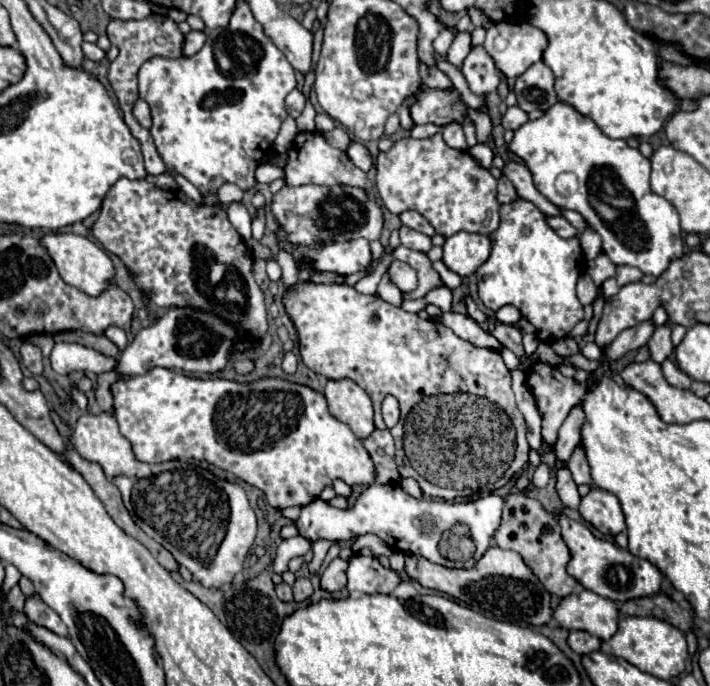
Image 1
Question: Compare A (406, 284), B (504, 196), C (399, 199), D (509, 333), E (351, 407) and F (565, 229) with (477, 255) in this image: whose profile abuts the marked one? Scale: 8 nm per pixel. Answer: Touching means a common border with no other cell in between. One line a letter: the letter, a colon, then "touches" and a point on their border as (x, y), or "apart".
A: apart
B: apart
C: touches (467, 231)
D: apart
E: apart
F: apart

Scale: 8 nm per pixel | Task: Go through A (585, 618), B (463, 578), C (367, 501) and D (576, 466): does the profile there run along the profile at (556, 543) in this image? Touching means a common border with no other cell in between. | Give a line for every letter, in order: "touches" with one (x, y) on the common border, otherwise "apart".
A: touches (571, 593)
B: touches (526, 565)
C: touches (500, 522)
D: apart

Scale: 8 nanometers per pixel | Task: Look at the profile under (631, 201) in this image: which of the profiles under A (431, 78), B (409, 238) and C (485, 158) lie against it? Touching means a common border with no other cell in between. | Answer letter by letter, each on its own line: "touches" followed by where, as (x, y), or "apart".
A: apart
B: apart
C: apart

